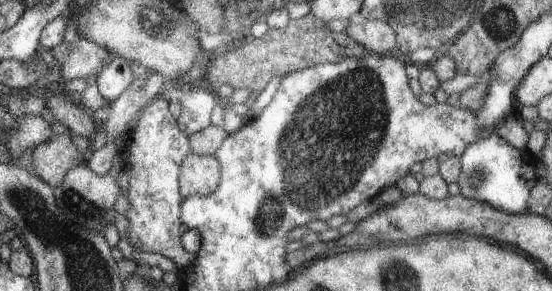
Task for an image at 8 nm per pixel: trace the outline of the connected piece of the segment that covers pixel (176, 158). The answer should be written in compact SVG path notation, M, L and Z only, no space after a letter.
M161 98L145 106L136 118L135 127L127 134L117 163L126 168L129 184L121 191L119 212L127 218L125 236L134 253L156 253L167 257L180 268L191 265L194 255L183 250L180 244L181 224L178 192L179 164L190 153L187 136L178 128L168 110L169 103Z

